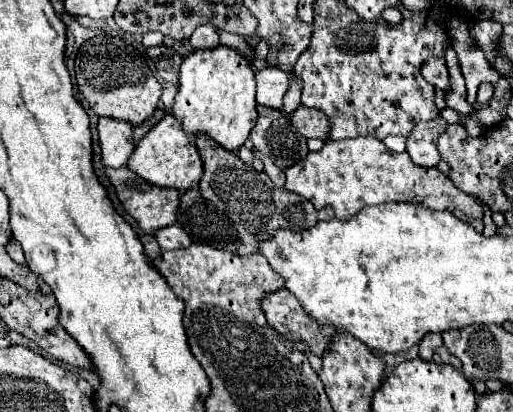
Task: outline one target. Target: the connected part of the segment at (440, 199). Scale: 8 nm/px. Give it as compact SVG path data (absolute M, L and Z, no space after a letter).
M372 135L326 141L320 151L310 151L302 161L286 169L286 189L308 199L318 211L332 207L338 219L354 217L366 205L406 201L420 203L432 211L450 211L454 217L470 223L478 233L484 227L482 205L476 197L456 189L456 185L436 167L418 167L410 161L408 153L390 151Z

